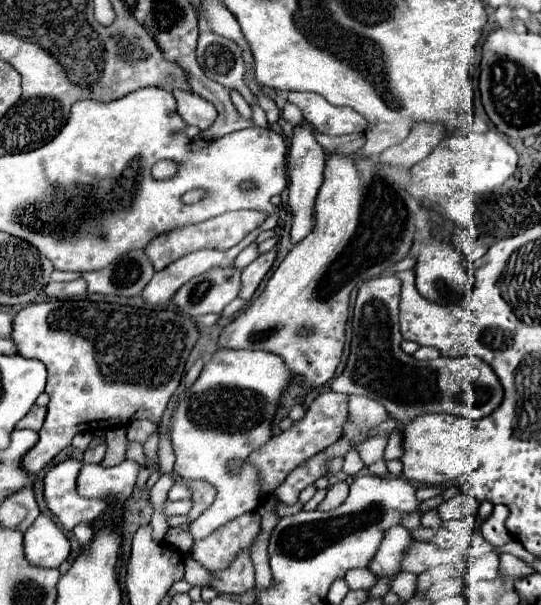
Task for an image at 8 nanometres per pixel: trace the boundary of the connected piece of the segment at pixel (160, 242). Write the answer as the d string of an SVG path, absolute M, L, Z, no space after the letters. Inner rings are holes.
M234 211L234 213L226 213L226 215L220 215L220 217L208 219L204 223L190 225L190 227L176 229L172 233L160 235L154 241L150 241L144 251L150 257L154 269L160 271L160 269L168 267L170 263L174 263L176 259L180 259L180 257L184 257L184 255L188 255L188 253L192 253L196 249L230 249L236 243L240 243L250 231L260 227L264 219L266 219L266 215L260 213L260 211Z

